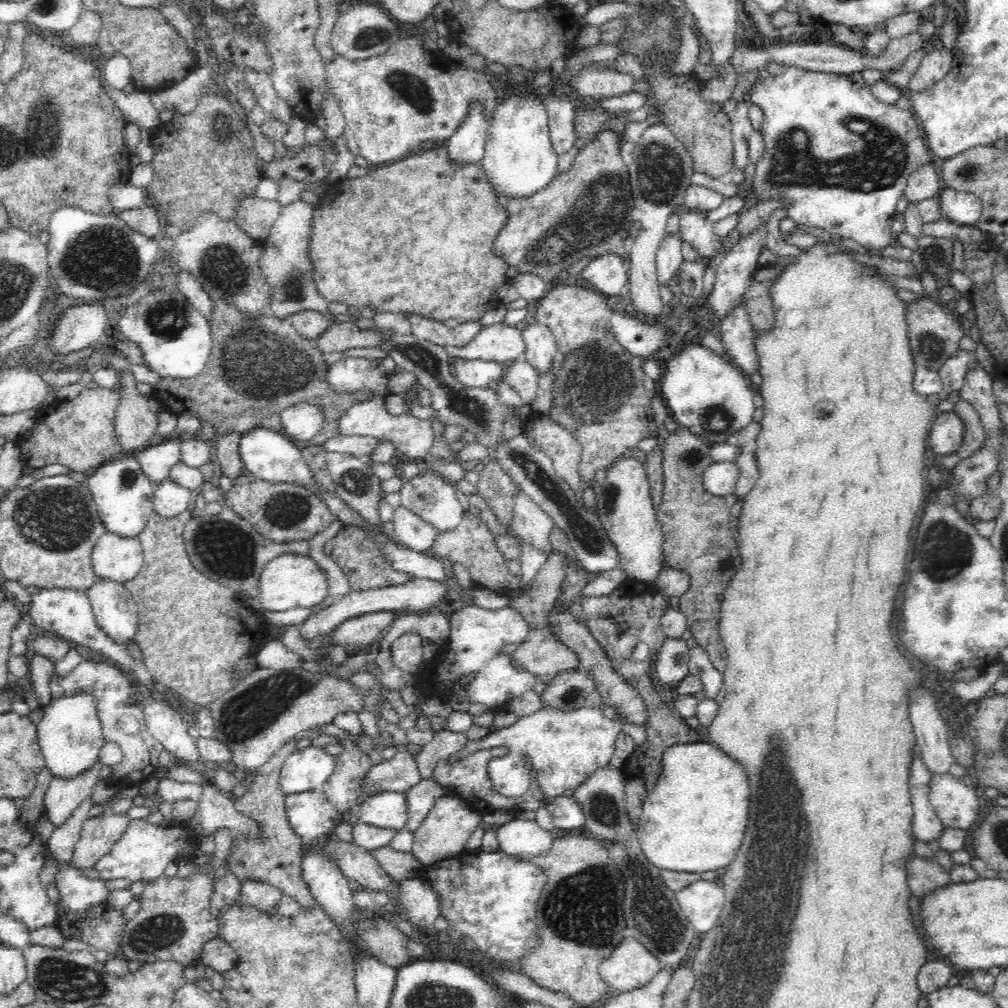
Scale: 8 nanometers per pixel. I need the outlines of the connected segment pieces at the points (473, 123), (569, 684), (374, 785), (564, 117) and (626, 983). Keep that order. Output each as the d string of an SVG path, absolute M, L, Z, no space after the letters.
M471 105L464 122L445 141L450 161L458 166L479 163L485 153L488 128L486 115L478 105Z
M580 666L578 670L558 673L546 683L539 702L558 711L573 711L584 706L586 698L594 691L594 682Z
M402 749L390 760L383 760L370 767L368 774L365 780L365 797L375 791L406 793L423 780L415 759L409 751Z
M547 92L542 99L548 111L552 148L556 155L564 154L572 148L576 139L574 130L576 106L570 100L564 100L551 92Z
M630 936L623 937L598 964L603 982L617 993L642 988L662 969L654 954Z

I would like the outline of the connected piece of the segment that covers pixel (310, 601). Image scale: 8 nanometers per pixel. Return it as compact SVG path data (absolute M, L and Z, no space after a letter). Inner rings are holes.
M280 554L280 556L272 558L264 566L259 581L260 597L258 600L264 611L284 612L291 608L316 607L329 596L326 573L310 555Z

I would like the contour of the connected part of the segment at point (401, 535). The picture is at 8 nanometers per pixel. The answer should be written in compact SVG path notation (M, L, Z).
M402 505L394 510L391 521L396 538L407 548L420 553L431 550L436 537L441 534L431 524L420 519L418 515Z

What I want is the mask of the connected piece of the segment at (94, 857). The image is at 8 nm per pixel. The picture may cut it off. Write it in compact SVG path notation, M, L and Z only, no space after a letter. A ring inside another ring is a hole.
M107 812L86 819L73 855L76 870L94 868L104 854L110 853L130 822L126 813L118 815Z

